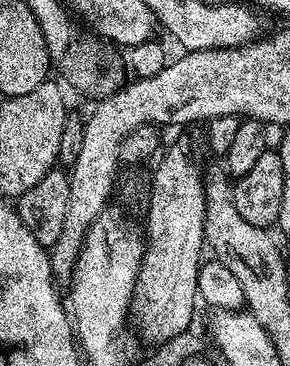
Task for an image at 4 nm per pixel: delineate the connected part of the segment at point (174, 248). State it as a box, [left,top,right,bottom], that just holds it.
[129,139,206,344]

